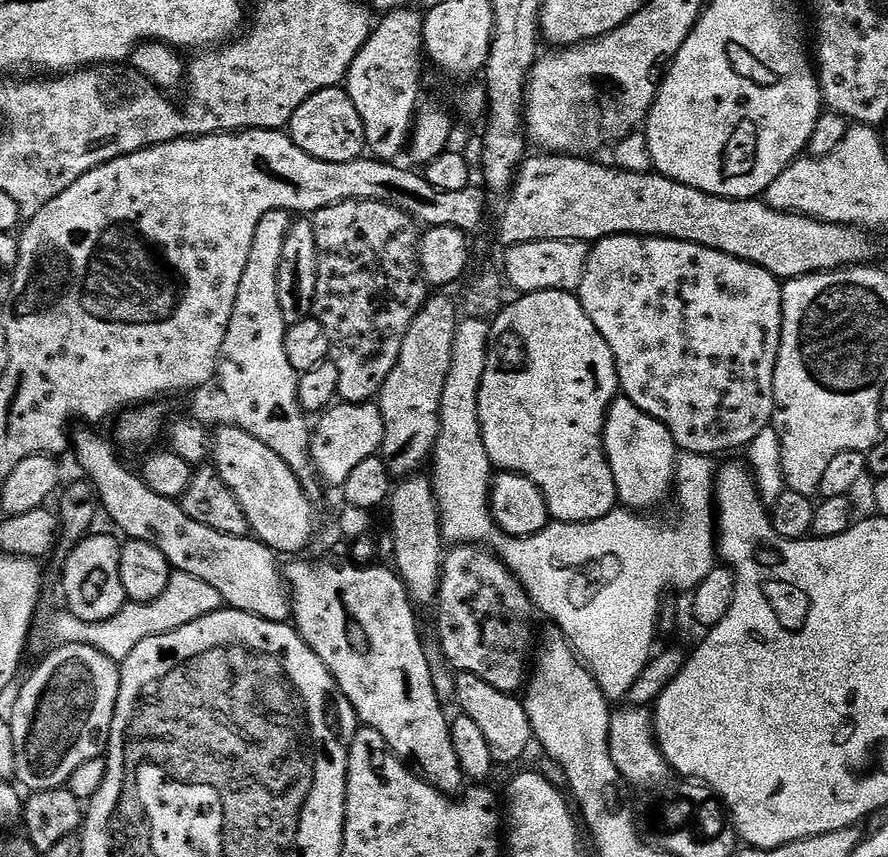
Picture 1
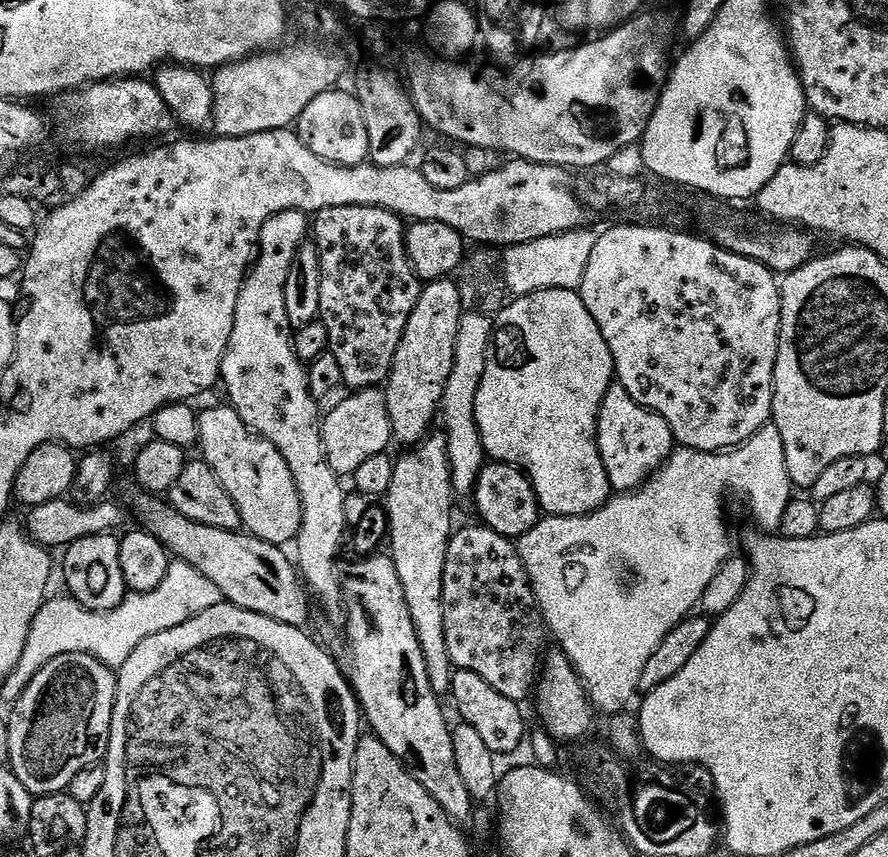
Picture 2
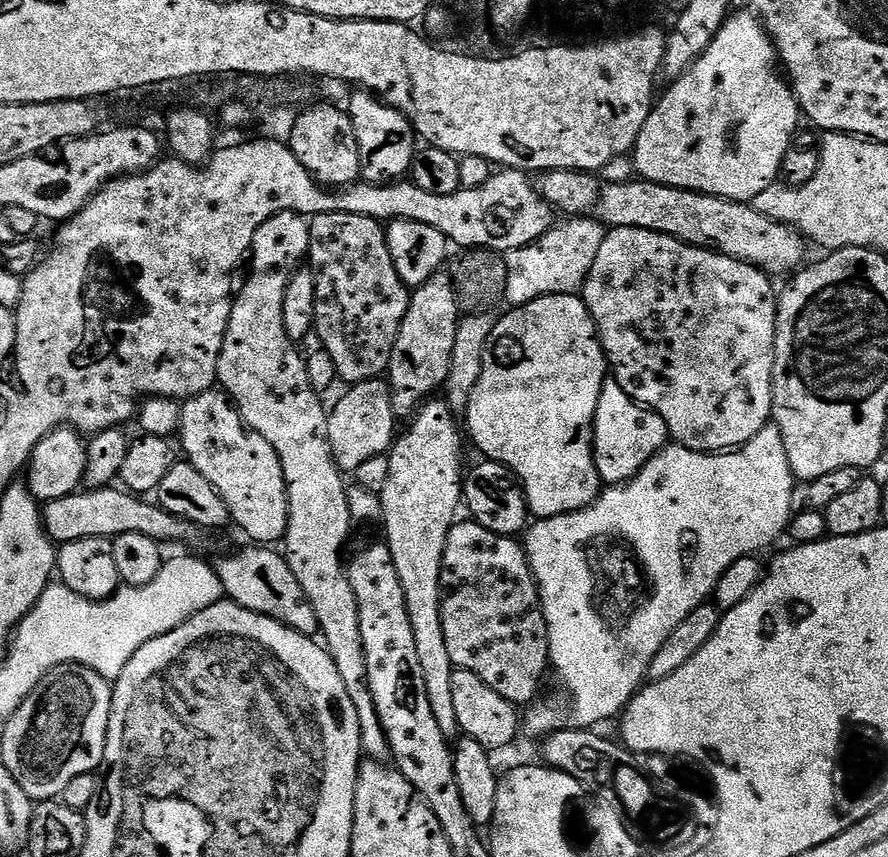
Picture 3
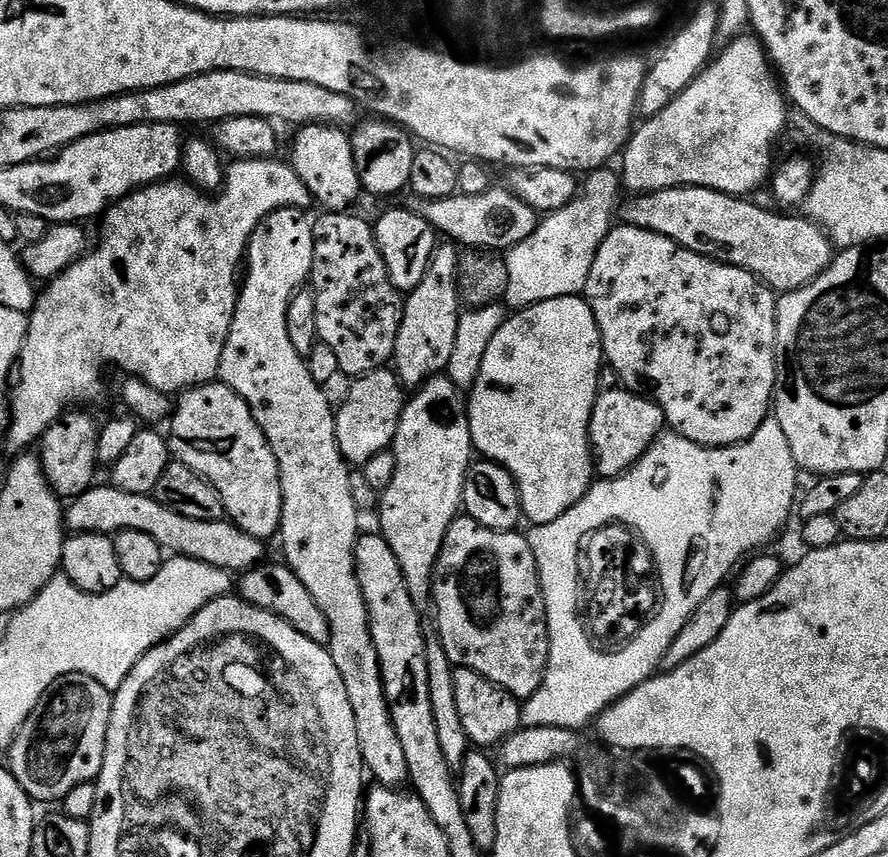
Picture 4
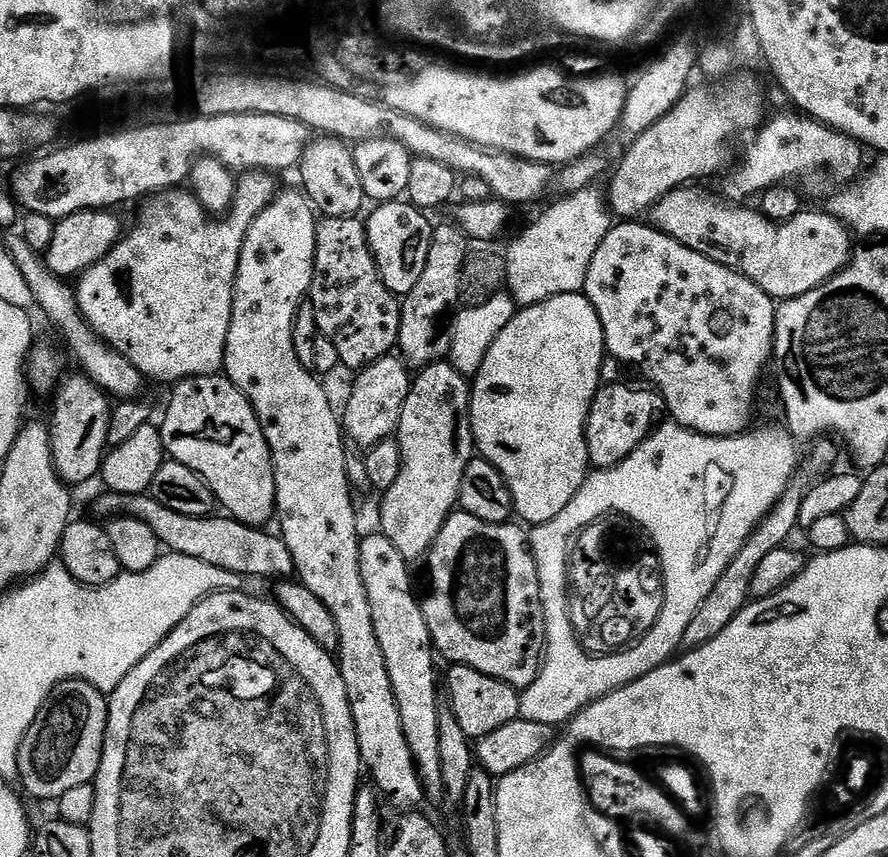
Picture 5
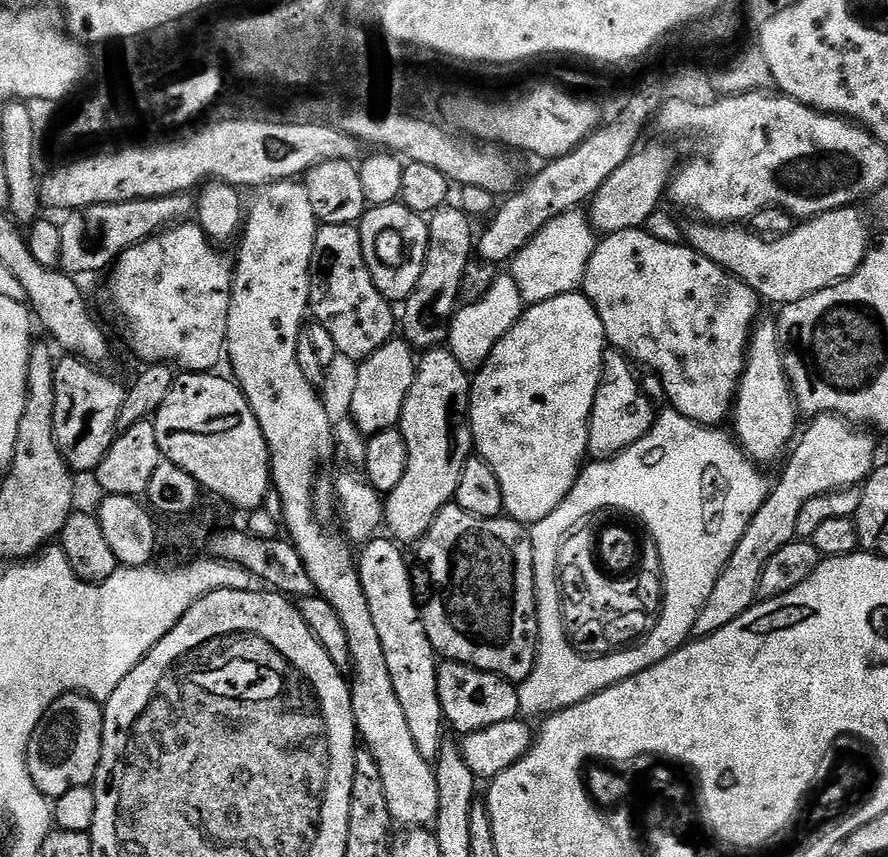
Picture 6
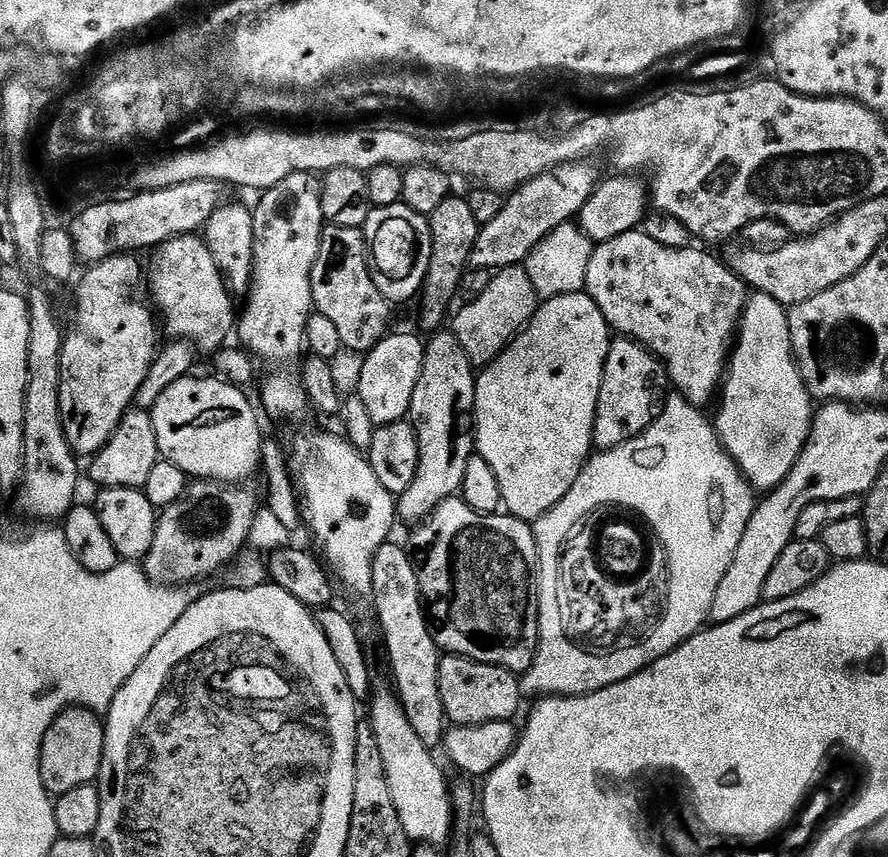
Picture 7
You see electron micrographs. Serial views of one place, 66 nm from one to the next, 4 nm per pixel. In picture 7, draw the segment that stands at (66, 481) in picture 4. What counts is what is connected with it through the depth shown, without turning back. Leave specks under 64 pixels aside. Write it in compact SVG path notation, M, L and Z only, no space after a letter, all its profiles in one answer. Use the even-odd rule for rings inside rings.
M117 254L108 256L105 260L98 260L87 269L88 273L84 277L79 277L80 285L76 288L76 313L72 316L72 325L67 325L64 345L62 346L62 382L60 383L60 393L58 402L62 410L62 430L66 434L68 444L72 451L80 458L91 458L104 447L105 442L109 440L116 432L116 427L120 425L120 419L124 417L125 412L133 407L138 390L150 370L153 360L156 359L158 343L156 344L156 320L152 317L150 309L144 305L144 300L140 297L140 292L136 287L140 284L140 264L136 261L137 257L132 254Z

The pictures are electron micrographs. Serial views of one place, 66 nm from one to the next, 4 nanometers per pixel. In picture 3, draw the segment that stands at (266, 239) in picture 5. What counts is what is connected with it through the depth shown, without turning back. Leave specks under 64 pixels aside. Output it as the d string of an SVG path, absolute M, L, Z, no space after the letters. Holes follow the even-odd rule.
M279 212L258 226L250 253L252 273L244 289L235 293L216 374L219 387L228 393L244 423L274 446L278 462L282 462L288 491L288 533L282 544L288 547L288 565L310 606L314 606L322 643L334 658L334 666L338 666L338 674L346 682L346 694L350 694L350 702L358 710L363 755L384 762L392 751L370 694L358 602L346 575L345 561L340 561L348 531L354 527L346 502L346 476L330 450L326 404L324 408L321 393L310 386L305 357L302 352L300 356L296 349L299 347L288 337L282 322L286 286L308 255L308 226L309 221L298 212Z

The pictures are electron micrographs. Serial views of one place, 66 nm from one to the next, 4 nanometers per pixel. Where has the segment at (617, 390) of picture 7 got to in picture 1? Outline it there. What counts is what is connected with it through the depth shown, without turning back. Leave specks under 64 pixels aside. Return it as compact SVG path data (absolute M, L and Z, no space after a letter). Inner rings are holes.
M620 394L612 401L612 405L608 408L608 416L604 420L604 457L608 459L610 466L610 474L614 474L614 486L616 487L616 499L623 507L629 510L656 510L656 507L663 502L664 499L669 499L670 493L674 488L676 479L676 465L678 463L678 449L674 438L670 434L670 430L666 430L666 426L662 422L658 422L658 418L654 418L650 414L646 414L638 406L634 406L634 402L630 402L627 396Z

